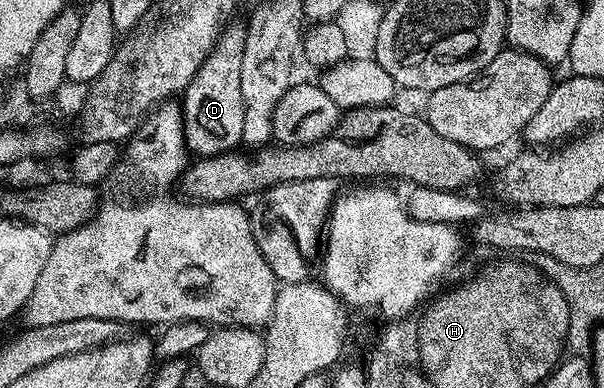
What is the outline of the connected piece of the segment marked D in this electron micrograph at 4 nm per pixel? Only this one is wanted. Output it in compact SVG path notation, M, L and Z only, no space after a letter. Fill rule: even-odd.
M244 31L223 34L217 40L215 49L198 73L182 92L184 107L184 142L187 150L196 157L222 156L237 150L242 143L242 49Z

